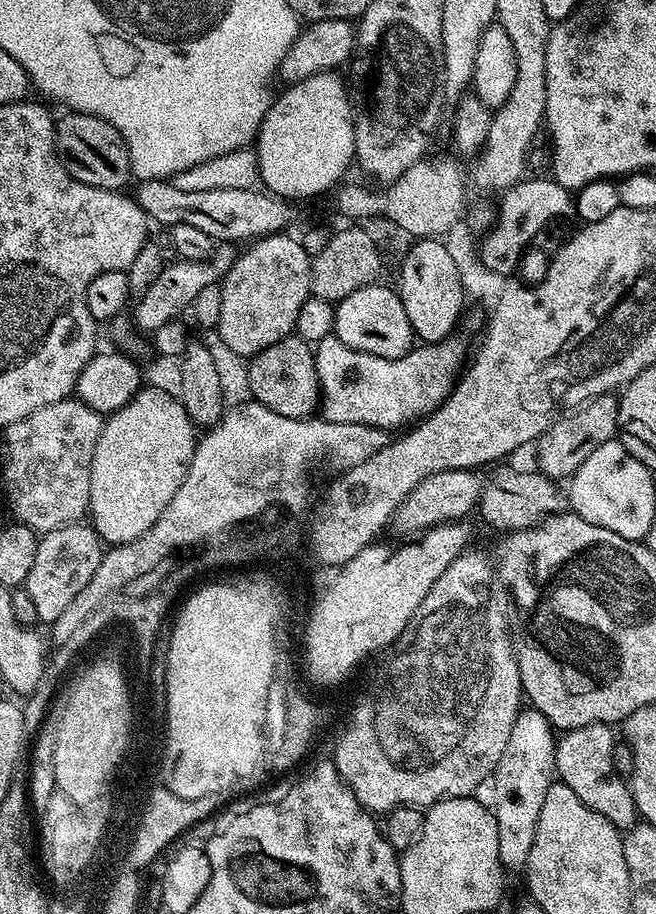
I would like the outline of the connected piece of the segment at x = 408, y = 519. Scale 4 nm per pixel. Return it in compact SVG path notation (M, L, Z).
M463 468L462 470L442 470L438 474L430 474L398 506L396 515L392 517L391 531L396 531L400 538L415 538L428 531L429 528L436 528L439 524L450 524L463 521L468 515L477 511L480 495L484 489L485 477L479 471Z

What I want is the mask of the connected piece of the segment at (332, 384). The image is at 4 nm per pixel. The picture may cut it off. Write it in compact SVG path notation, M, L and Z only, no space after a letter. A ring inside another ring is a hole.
M335 334L327 336L314 346L320 383L319 411L323 419L330 422L365 424L385 430L403 429L439 408L452 393L465 367L467 352L460 334L439 340L437 344L413 347L411 352L397 360L355 352Z

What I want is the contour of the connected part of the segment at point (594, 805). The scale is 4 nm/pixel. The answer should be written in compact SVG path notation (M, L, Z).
M607 724L567 729L556 742L556 776L559 783L570 786L590 810L602 814L615 828L627 830L638 823L638 813L629 781L614 766L614 748L618 740L612 737L612 732Z

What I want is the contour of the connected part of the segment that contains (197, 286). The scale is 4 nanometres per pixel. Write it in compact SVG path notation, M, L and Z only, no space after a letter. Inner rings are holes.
M220 246L213 251L212 255L203 260L182 260L179 258L165 263L162 274L150 282L146 291L139 293L136 304L136 324L144 334L151 334L158 330L158 326L166 322L183 317L189 311L194 302L194 298L206 286L223 281L224 275L230 270L230 266L235 262L238 252L232 246Z

